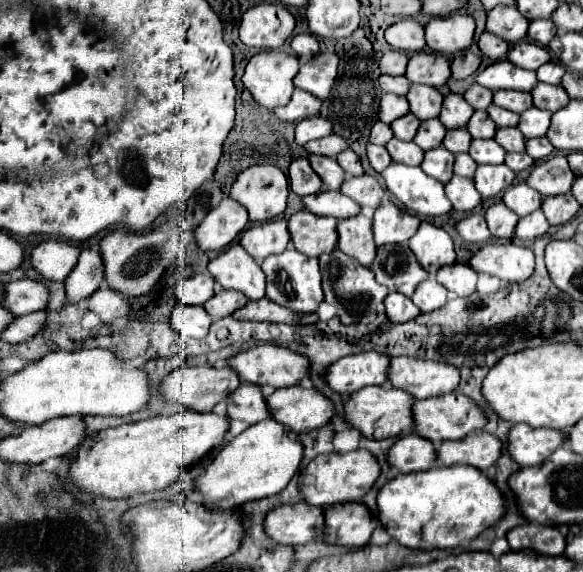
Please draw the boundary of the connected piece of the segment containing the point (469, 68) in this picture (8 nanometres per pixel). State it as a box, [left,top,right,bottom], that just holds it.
[450,52,480,80]

